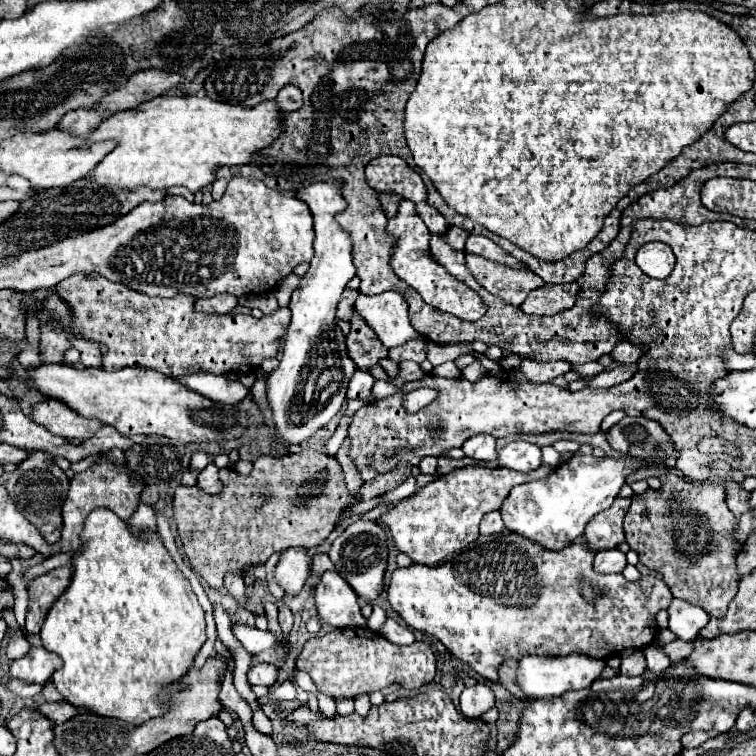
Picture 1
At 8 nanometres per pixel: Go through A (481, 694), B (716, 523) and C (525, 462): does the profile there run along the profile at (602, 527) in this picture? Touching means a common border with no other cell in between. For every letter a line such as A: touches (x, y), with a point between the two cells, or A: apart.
A: apart
B: touches (623, 519)
C: apart

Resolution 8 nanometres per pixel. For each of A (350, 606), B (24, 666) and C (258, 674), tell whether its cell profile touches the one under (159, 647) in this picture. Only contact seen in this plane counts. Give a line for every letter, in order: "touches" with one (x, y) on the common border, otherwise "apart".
A: apart
B: touches (58, 655)
C: apart

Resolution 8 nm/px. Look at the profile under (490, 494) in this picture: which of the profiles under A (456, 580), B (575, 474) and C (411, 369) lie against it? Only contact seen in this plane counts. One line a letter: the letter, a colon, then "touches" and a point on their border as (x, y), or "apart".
A: touches (428, 565)
B: touches (523, 483)
C: apart

